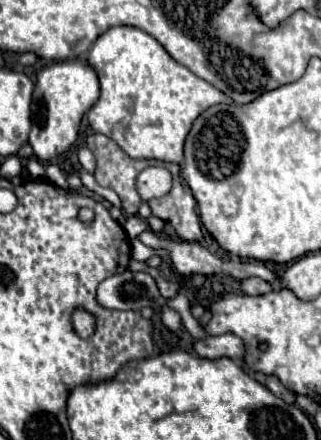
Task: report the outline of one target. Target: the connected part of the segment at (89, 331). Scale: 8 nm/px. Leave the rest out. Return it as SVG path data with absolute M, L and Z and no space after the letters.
M77 309L73 313L73 327L81 337L89 337L93 335L93 329L95 329L95 317L83 309Z

